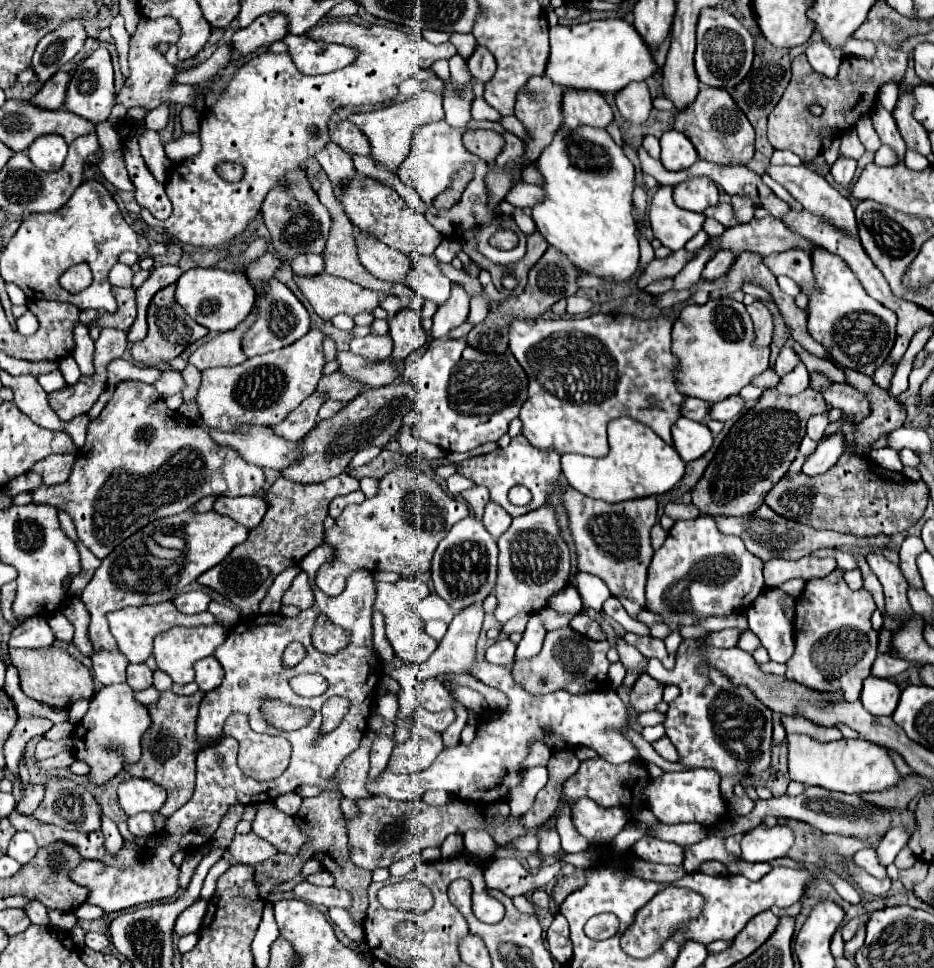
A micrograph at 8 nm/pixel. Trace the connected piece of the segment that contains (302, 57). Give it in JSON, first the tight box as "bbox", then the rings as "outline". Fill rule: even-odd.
{"bbox":[284,35,356,74],"outline":[[[287,35],[284,44],[288,47],[288,54],[292,56],[296,68],[302,74],[326,74],[334,72],[346,64],[350,64],[356,52],[340,44],[314,41],[307,35]]]}

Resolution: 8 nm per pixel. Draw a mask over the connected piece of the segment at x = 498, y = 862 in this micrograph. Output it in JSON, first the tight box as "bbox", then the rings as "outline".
{"bbox":[484,858,566,898],"outline":[[[494,858],[490,864],[486,864],[484,880],[486,880],[488,888],[502,890],[506,896],[512,898],[518,894],[526,894],[528,890],[540,888],[540,886],[548,884],[550,880],[562,876],[564,864],[566,862],[562,858],[558,858],[554,864],[542,866],[540,872],[534,876],[528,870],[524,870],[516,858]]]}

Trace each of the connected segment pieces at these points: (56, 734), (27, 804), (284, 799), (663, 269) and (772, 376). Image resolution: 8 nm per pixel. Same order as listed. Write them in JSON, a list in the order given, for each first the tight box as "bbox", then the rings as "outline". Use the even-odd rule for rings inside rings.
[{"bbox":[44,722,75,740],"outline":[[[69,722],[54,724],[52,728],[44,734],[49,740],[60,740],[74,734],[75,726]]]},{"bbox":[16,784,44,816],"outline":[[[22,784],[22,798],[16,804],[16,810],[24,816],[32,816],[36,806],[40,804],[44,788],[40,784]]]},{"bbox":[274,792,302,816],"outline":[[[286,792],[286,794],[282,794],[282,796],[278,796],[278,798],[274,800],[274,804],[276,804],[282,812],[286,812],[288,816],[294,816],[294,814],[298,812],[300,802],[302,802],[302,796],[296,794],[296,792]]]},{"bbox":[638,250,692,288],"outline":[[[678,250],[678,252],[670,254],[670,256],[664,258],[664,260],[656,260],[656,258],[654,258],[654,260],[648,264],[646,272],[640,276],[638,286],[644,288],[644,286],[648,286],[648,284],[652,284],[652,282],[656,282],[656,280],[674,278],[674,276],[686,266],[686,262],[688,262],[690,258],[692,258],[692,254],[688,254],[686,250]]]},{"bbox":[754,370,780,390],"outline":[[[766,370],[762,376],[758,376],[758,380],[754,380],[754,386],[766,390],[766,388],[774,388],[778,384],[778,380],[780,380],[780,376],[774,370]]]}]

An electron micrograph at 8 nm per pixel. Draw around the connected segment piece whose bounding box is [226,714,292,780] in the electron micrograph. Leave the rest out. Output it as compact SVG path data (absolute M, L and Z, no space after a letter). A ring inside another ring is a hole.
M232 714L226 724L226 734L240 742L241 759L238 766L250 778L272 780L286 770L292 752L286 738L252 732L246 714Z

